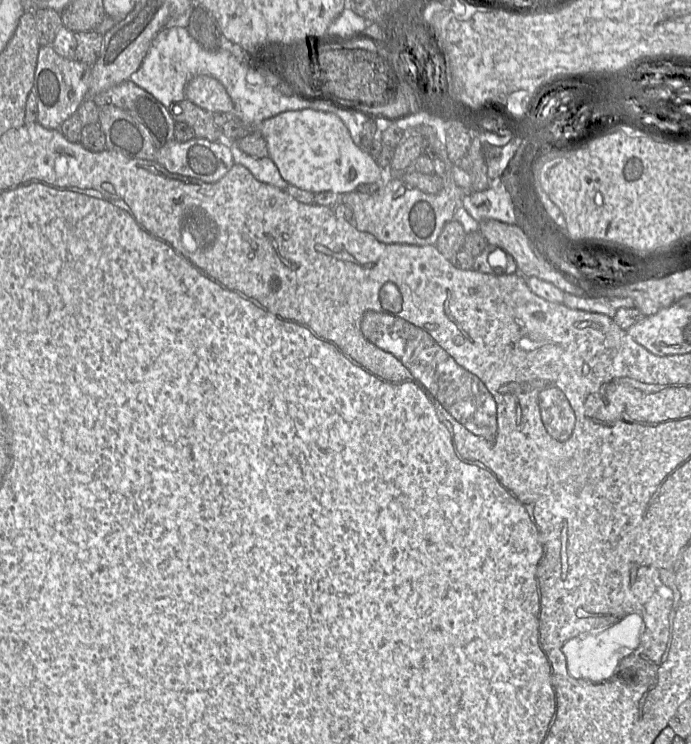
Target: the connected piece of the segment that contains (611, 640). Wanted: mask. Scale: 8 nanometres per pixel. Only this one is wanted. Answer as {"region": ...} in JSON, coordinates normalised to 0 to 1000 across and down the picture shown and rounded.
{"region":[[[925,825],[906,828],[896,837],[870,851],[849,852],[822,862],[816,870],[821,898],[826,909],[854,917],[874,917],[889,911],[897,890],[926,864],[931,833]]]}

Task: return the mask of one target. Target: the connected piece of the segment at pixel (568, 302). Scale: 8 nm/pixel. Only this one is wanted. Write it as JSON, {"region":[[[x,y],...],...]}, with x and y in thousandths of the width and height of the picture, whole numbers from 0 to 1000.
{"region":[[[816,392],[815,407],[826,415],[863,419],[887,426],[897,414],[918,414],[912,399],[838,399]]]}

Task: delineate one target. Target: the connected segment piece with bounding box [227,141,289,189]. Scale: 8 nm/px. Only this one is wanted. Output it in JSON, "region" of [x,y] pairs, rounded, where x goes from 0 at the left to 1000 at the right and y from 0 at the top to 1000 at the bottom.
{"region":[[[342,190],[329,191],[333,194],[339,220],[347,220],[357,226],[373,243],[404,254],[412,254],[418,249],[389,211],[362,210],[342,195]]]}

